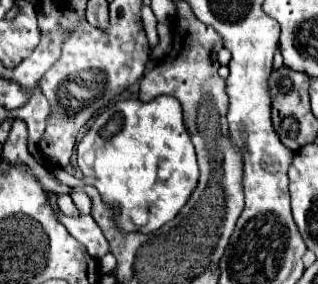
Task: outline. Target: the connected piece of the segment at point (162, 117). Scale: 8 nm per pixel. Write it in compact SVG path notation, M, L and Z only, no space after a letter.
M159 96L151 102L117 100L97 116L91 130L77 144L77 164L85 176L85 182L99 190L103 202L119 208L115 214L115 224L121 232L149 234L159 230L185 206L199 178L195 148L183 124L183 110L173 96Z

